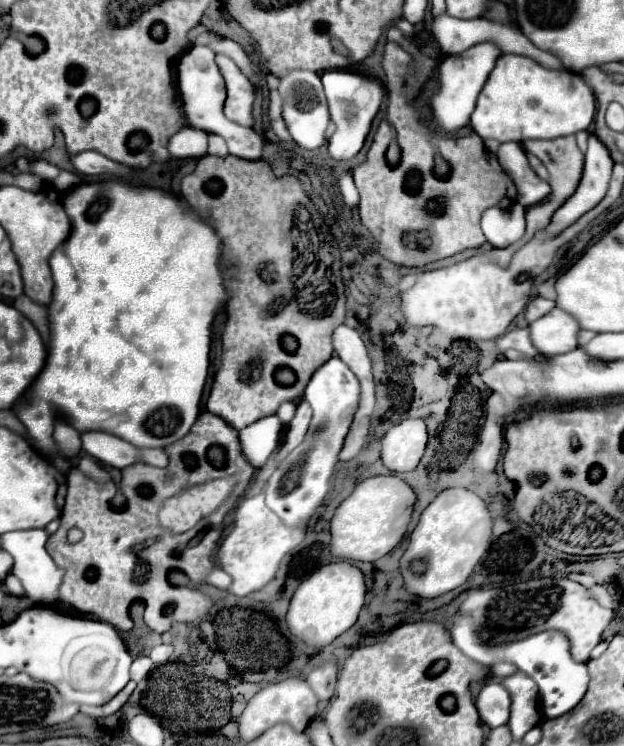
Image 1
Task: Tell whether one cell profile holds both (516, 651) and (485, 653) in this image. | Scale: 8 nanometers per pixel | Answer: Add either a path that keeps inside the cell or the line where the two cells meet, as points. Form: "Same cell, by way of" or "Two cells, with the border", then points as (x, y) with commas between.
Same cell, by way of (501, 650)

